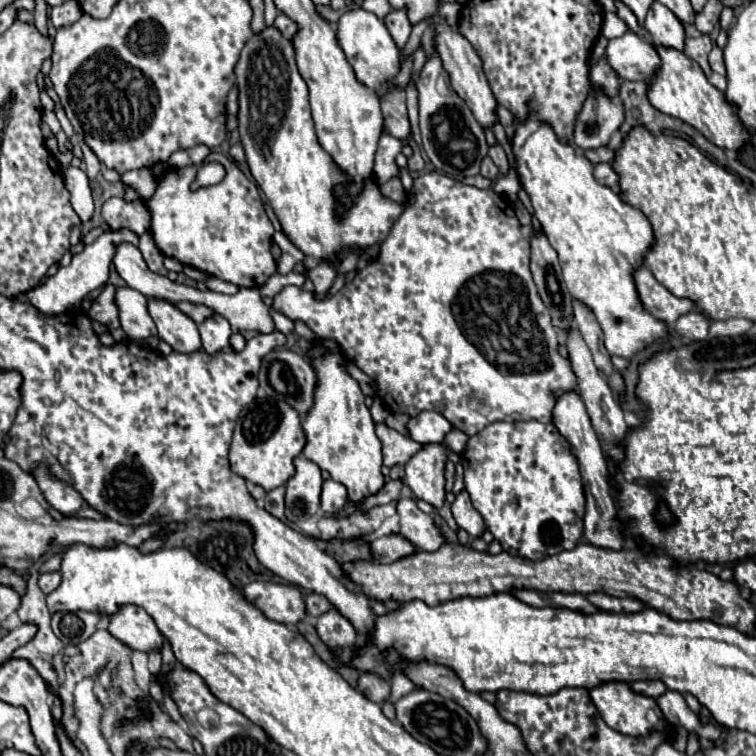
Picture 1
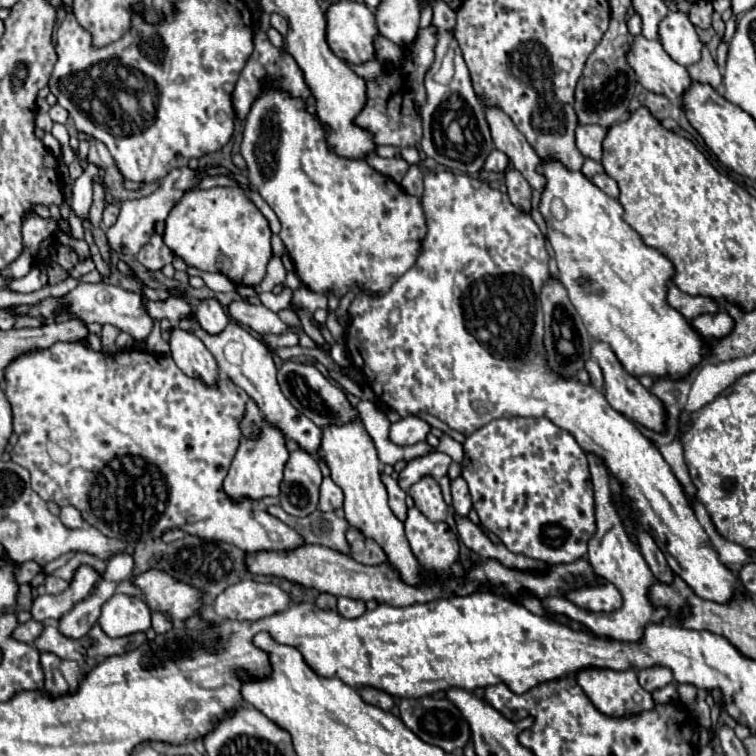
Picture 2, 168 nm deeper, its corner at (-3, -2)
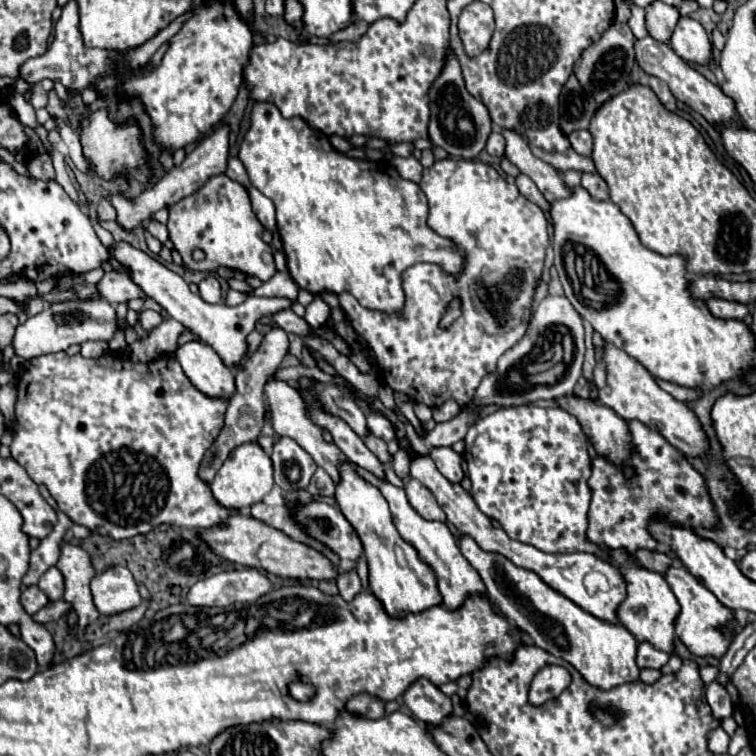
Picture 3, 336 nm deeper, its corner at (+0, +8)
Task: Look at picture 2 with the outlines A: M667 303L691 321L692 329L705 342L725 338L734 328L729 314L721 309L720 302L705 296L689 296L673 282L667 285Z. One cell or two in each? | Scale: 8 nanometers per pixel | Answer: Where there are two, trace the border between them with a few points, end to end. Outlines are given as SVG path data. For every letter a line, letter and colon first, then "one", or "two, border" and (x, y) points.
A: two, border (720, 309), (701, 313), (690, 320)

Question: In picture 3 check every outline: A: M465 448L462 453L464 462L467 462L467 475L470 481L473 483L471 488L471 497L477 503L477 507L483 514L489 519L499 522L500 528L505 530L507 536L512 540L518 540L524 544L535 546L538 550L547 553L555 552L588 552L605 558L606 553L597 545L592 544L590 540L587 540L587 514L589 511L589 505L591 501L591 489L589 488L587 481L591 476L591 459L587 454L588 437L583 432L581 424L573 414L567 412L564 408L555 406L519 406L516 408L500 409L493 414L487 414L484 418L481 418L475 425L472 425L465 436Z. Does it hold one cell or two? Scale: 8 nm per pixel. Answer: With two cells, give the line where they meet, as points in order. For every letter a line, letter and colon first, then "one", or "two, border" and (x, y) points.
A: one

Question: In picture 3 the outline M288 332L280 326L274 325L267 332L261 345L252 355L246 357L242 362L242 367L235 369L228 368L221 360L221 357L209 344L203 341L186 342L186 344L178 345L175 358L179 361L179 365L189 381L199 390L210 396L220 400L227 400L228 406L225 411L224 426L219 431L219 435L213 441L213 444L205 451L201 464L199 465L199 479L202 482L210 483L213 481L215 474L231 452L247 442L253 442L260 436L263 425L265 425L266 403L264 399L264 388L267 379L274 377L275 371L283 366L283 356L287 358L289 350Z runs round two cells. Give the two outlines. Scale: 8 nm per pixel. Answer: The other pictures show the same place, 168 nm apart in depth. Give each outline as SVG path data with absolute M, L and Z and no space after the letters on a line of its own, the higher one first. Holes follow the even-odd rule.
M274 325L261 339L261 345L259 345L257 351L244 359L242 367L235 368L236 392L228 400L223 428L201 459L198 475L202 482L210 483L213 481L223 462L227 460L237 446L256 441L257 437L260 436L263 425L267 422L265 418L265 411L267 410L264 399L265 384L267 379L274 377L275 371L283 366L284 362L281 362L283 356L286 358L289 356L287 351L290 342L287 334L286 330Z
M186 342L174 355L185 376L205 396L228 401L235 395L235 369L228 368L209 344Z

